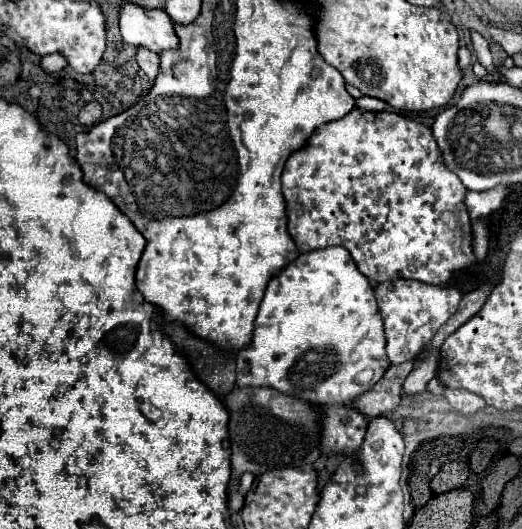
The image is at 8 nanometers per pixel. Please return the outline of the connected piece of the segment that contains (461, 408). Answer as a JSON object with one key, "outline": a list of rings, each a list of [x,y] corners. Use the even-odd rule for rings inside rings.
{"outline":[[[446,388],[444,396],[446,396],[448,404],[456,412],[460,412],[464,416],[472,416],[472,414],[480,412],[486,406],[486,402],[480,396],[474,396],[472,392],[466,392],[466,390],[450,390],[450,388]]]}

